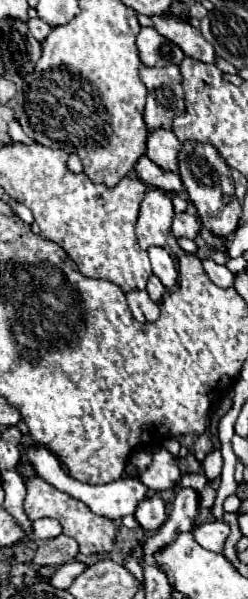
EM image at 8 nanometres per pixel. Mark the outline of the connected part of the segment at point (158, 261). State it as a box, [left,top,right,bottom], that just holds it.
[148,247,178,289]

